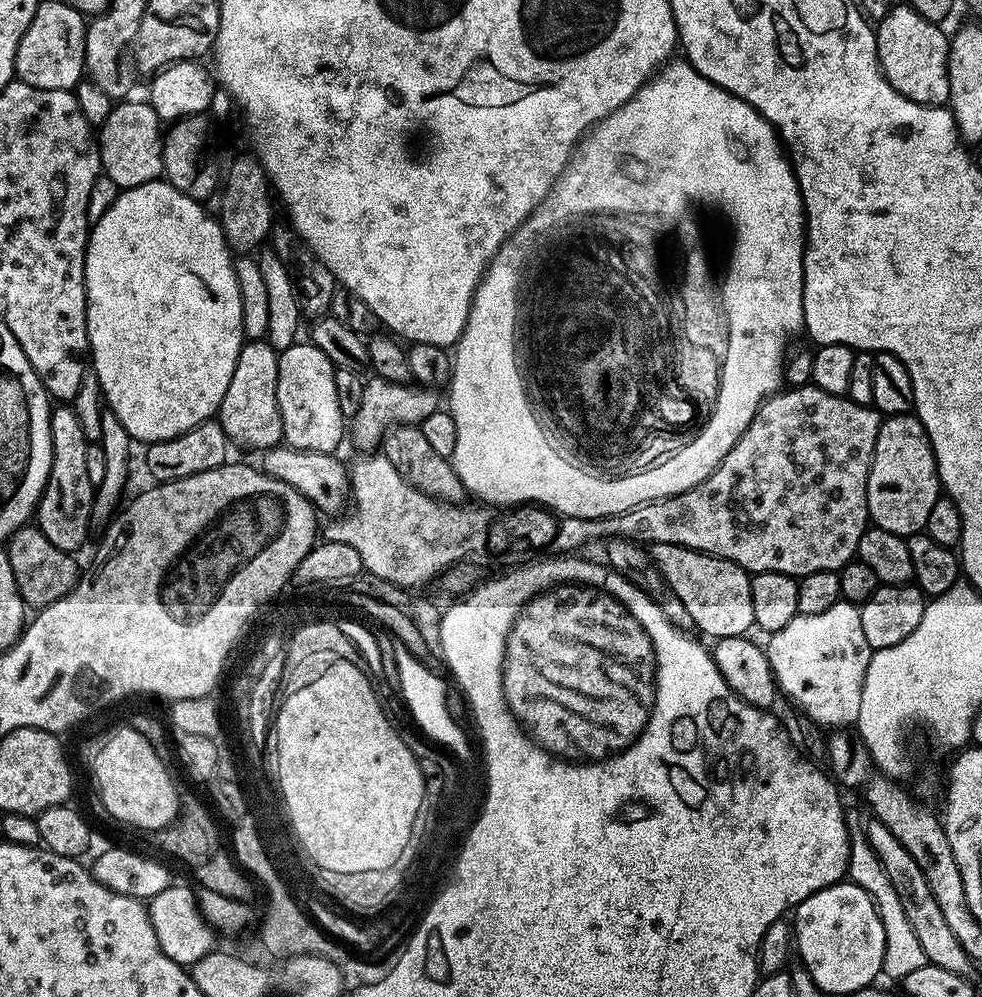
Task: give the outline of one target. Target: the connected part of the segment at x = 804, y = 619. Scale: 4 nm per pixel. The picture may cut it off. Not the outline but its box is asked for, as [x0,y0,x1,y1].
[767,600,874,730]

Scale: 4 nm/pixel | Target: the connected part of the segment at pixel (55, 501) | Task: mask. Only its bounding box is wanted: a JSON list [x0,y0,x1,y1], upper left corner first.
[34,406,94,553]

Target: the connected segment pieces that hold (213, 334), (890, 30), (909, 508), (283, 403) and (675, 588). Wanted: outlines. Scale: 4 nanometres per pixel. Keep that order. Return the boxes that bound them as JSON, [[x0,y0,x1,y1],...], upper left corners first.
[[84,179,246,445],[875,2,950,105],[868,414,941,538],[278,342,346,453],[650,544,756,640]]

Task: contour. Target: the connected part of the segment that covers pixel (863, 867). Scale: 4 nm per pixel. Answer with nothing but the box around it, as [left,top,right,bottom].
[845,810,927,980]

